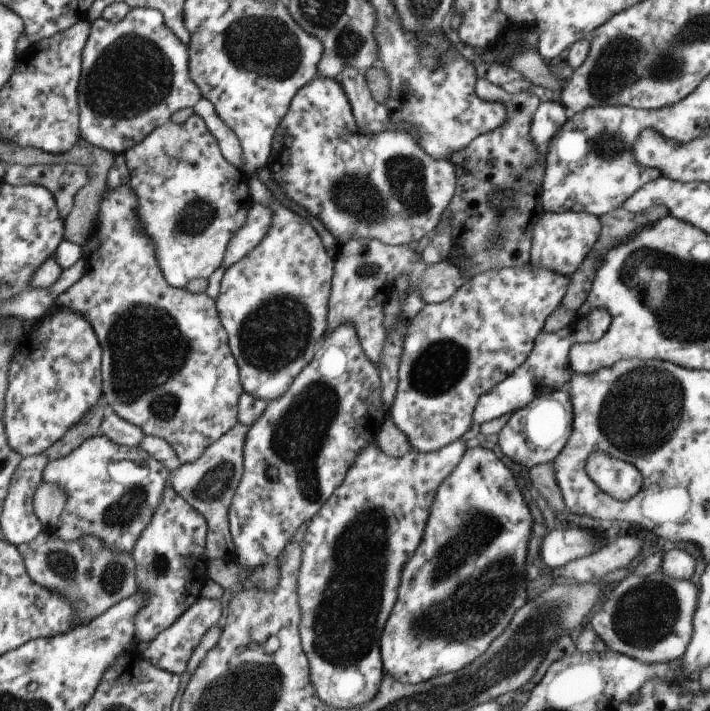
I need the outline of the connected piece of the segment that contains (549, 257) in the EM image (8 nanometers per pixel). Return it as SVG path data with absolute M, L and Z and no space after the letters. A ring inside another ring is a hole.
M564 211L562 213L544 213L533 226L529 263L538 269L546 269L560 277L570 277L584 262L598 240L601 220L588 213Z

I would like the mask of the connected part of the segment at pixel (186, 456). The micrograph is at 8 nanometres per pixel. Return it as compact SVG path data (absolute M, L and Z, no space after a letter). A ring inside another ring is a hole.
M122 183L113 189L108 189L108 186L106 186L99 204L96 226L94 226L89 235L89 238L93 235L97 239L97 249L94 249L85 258L87 263L81 277L73 285L70 285L68 290L65 290L55 298L50 310L46 314L53 315L63 309L69 309L83 315L93 326L93 329L97 331L101 345L104 347L103 381L105 382L105 402L108 405L109 411L116 413L134 426L139 426L145 435L152 435L153 437L167 440L172 445L179 461L183 465L184 463L193 463L195 460L198 460L204 454L208 445L216 442L239 422L237 417L238 401L240 395L245 390L239 377L236 359L230 350L226 329L222 326L218 316L215 300L210 298L205 292L193 293L188 289L173 287L169 282L166 282L163 270L159 267L159 262L157 261L155 242L150 235L143 233L138 208L139 200L137 194L128 183Z

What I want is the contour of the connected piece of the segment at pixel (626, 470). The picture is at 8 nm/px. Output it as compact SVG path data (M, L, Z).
M592 453L587 458L585 469L587 475L615 499L625 501L640 490L642 477L639 470L608 453Z

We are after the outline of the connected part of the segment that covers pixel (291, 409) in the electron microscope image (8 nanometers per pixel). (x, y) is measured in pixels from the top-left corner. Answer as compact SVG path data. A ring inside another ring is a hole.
M342 325L334 329L315 346L314 358L302 369L302 372L290 383L284 394L267 403L264 412L254 421L245 438L243 448L243 475L233 496L228 518L229 529L235 544L234 562L242 567L255 567L269 565L278 560L285 546L294 540L295 532L302 525L307 525L321 506L329 500L332 493L344 482L348 469L354 464L356 457L362 449L376 440L381 430L382 422L388 418L388 412L382 408L382 389L379 370L375 364L364 354L357 334L352 325Z

